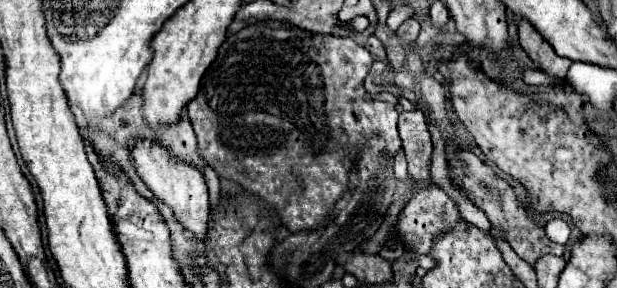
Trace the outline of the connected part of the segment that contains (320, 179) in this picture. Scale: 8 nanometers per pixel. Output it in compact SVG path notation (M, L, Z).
M264 23L260 25L250 25L244 27L242 31L230 35L218 49L218 57L214 59L214 63L208 67L208 71L202 77L202 85L200 91L196 95L196 99L192 99L192 103L188 103L188 117L192 121L192 127L198 135L198 151L202 155L202 159L214 167L214 171L224 177L230 179L238 185L242 185L248 193L264 199L266 203L274 205L282 223L292 231L302 231L302 229L316 229L320 223L326 221L326 215L332 211L334 203L344 195L344 191L348 189L348 171L354 165L354 159L358 155L358 149L366 143L366 137L370 137L372 133L376 135L384 135L386 143L388 143L388 151L394 157L396 151L400 149L402 141L396 129L396 121L398 121L398 111L396 105L386 103L386 101L378 101L374 97L370 97L370 93L364 89L364 79L368 75L372 67L372 55L356 45L350 37L334 37L334 35L312 35L308 39L296 39L292 31L286 29L272 29Z

